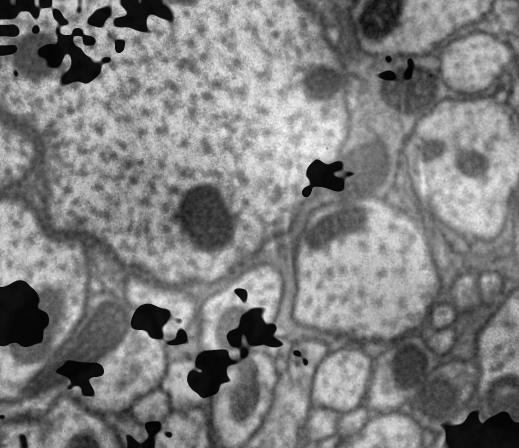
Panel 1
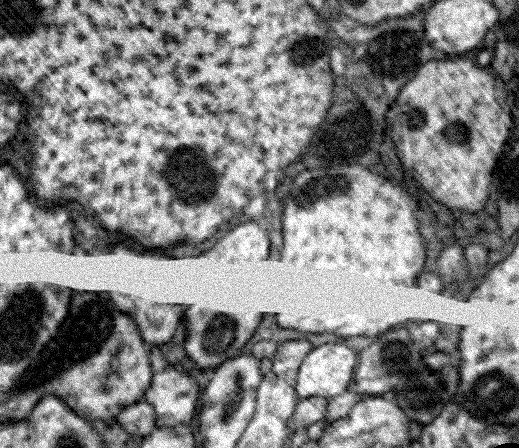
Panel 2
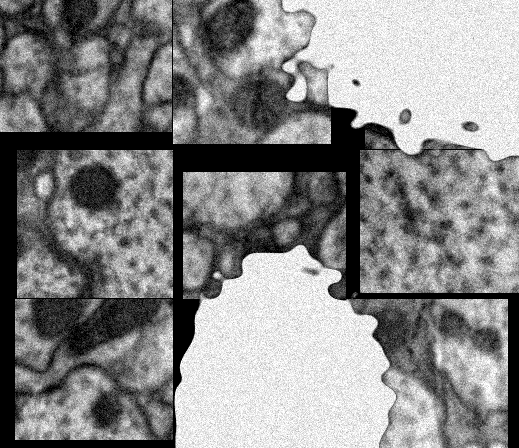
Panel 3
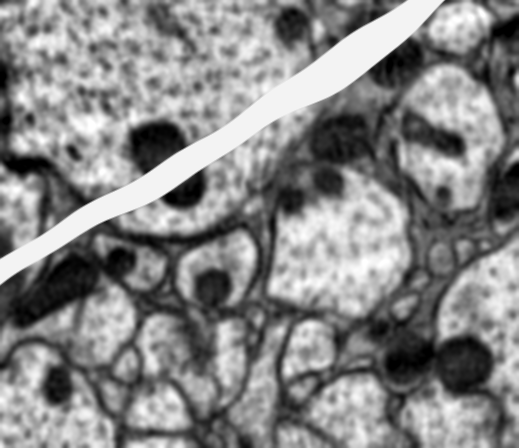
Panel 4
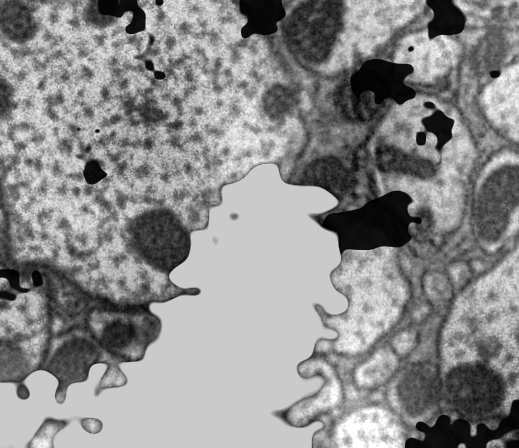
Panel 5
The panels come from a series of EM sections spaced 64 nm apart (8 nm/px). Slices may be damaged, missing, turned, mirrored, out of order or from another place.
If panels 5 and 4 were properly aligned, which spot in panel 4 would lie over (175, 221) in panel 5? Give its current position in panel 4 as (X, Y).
(179, 139)

